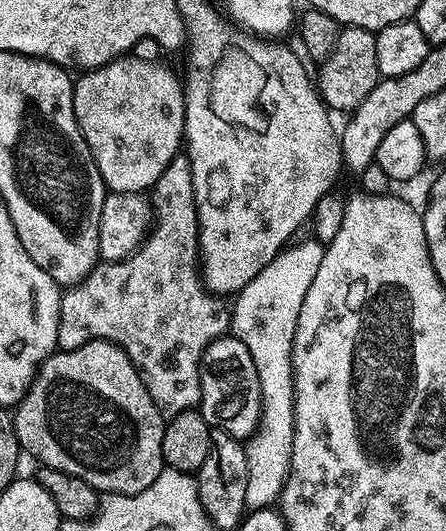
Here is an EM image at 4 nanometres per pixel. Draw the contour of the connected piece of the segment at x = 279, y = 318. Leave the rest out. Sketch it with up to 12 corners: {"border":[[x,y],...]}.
{"border":[[286,246],[234,296],[261,413],[246,440],[248,512],[291,471],[297,317],[325,247]]}

